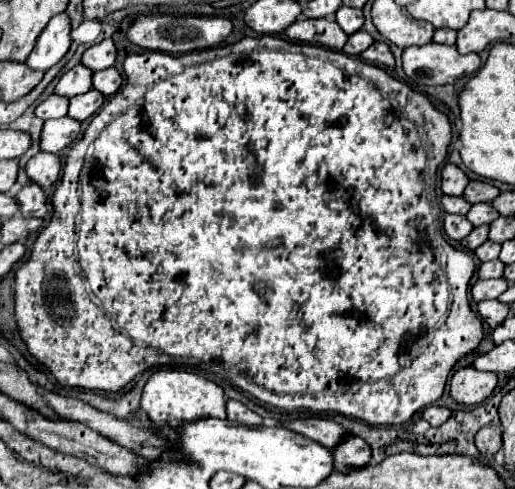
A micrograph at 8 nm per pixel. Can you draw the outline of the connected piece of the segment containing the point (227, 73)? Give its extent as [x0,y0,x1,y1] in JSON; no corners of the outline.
[16,36,484,426]

